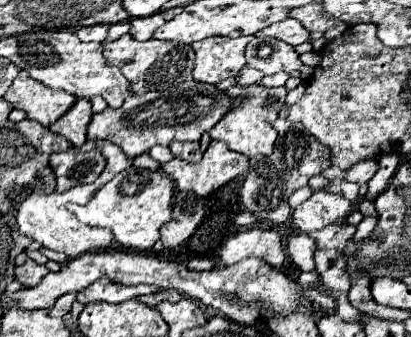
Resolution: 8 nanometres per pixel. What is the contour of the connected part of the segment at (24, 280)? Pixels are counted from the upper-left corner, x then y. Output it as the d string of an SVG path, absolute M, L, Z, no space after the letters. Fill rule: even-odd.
M28 260L26 264L16 266L16 280L18 280L20 284L24 284L26 288L32 288L32 286L36 286L38 282L42 282L42 278L44 278L48 272L50 272L50 270L48 270L46 266L40 266L40 264L36 264L34 260Z

